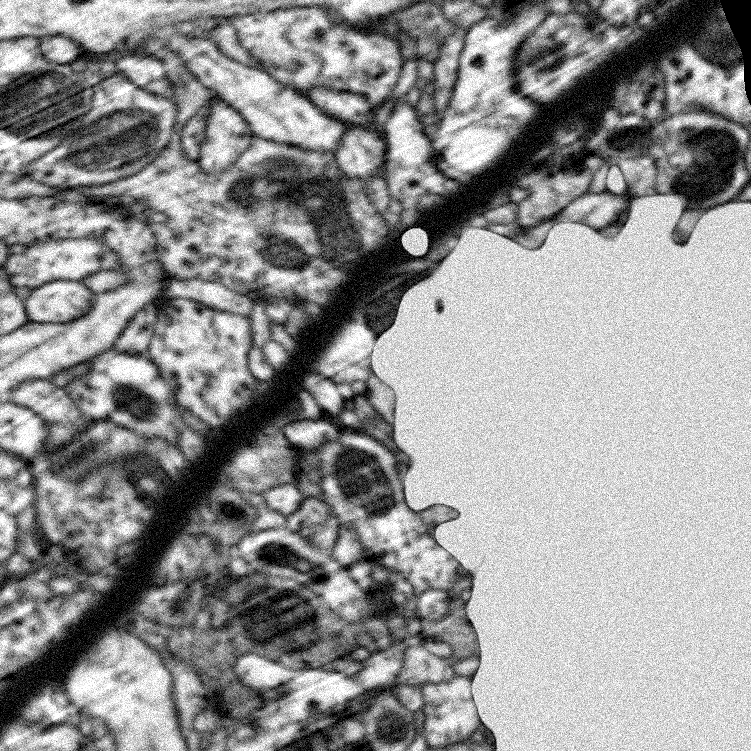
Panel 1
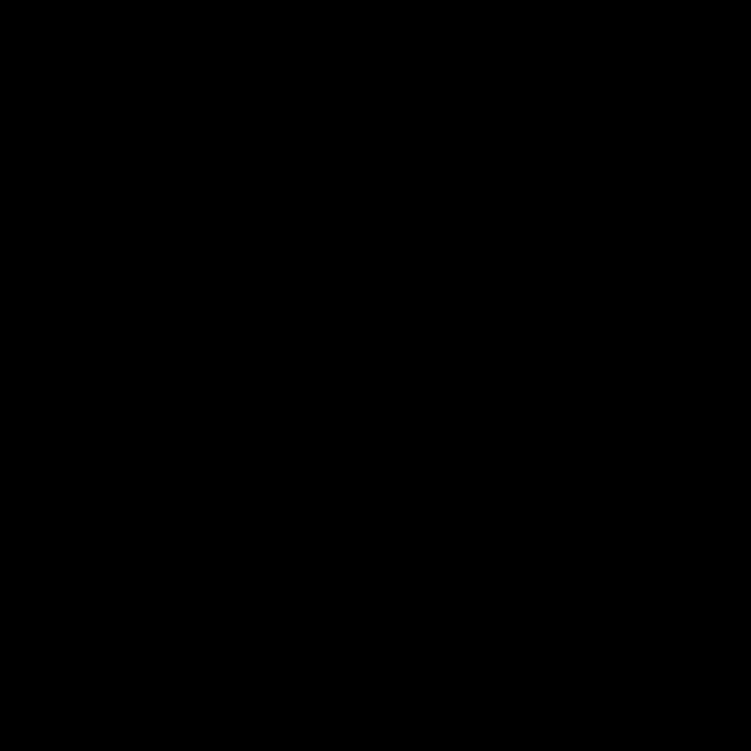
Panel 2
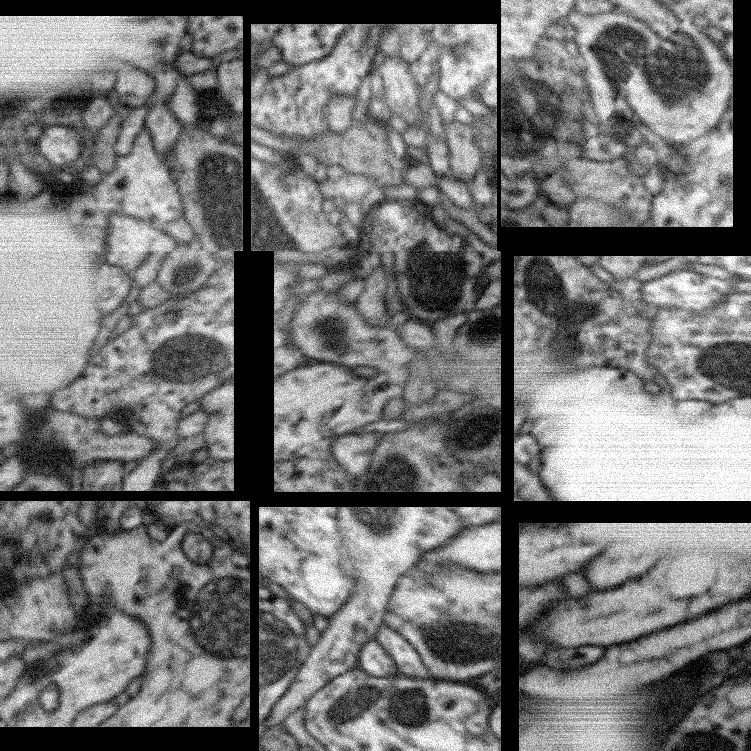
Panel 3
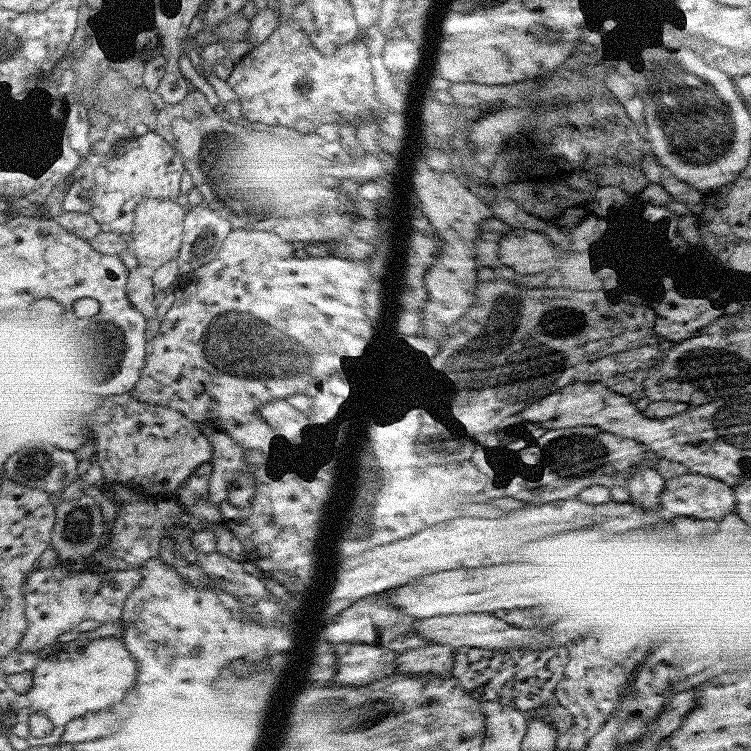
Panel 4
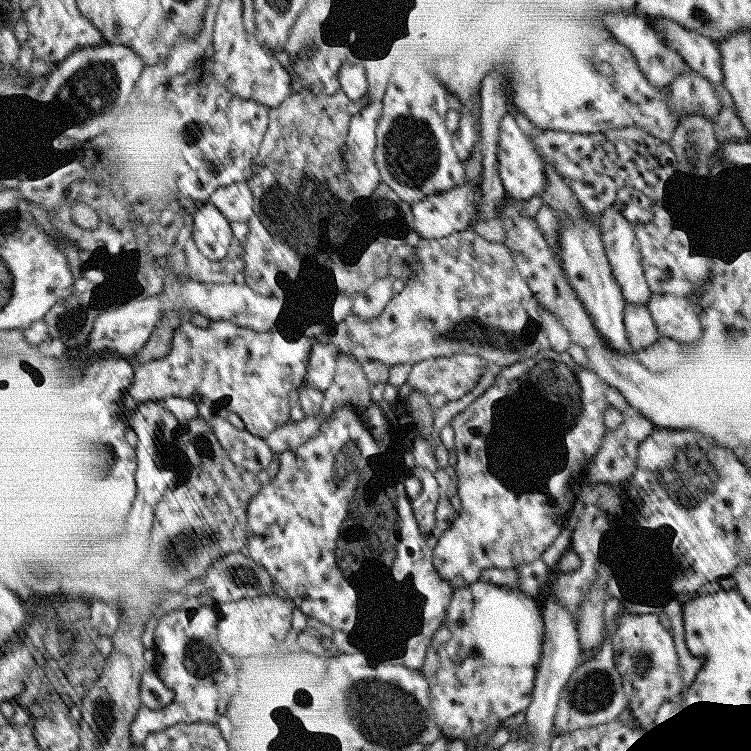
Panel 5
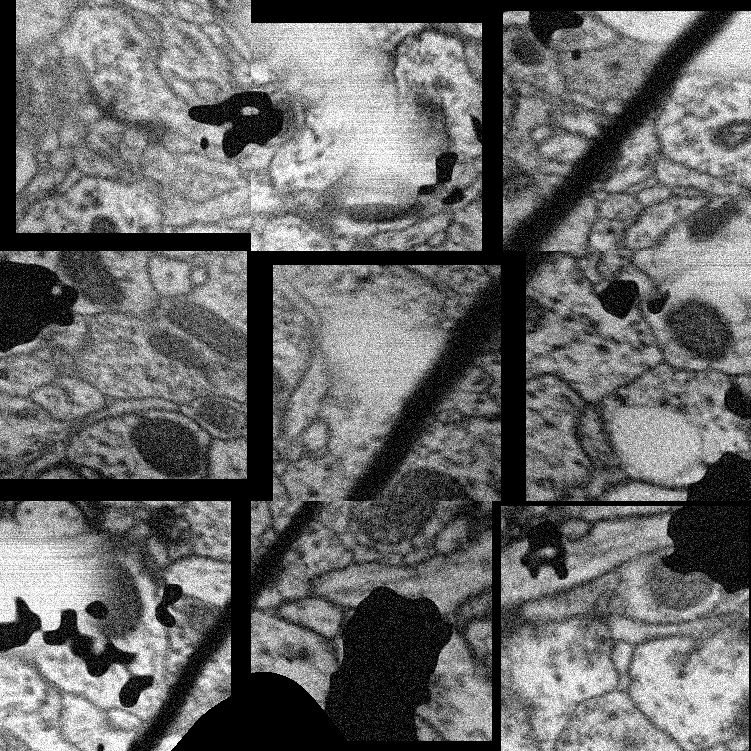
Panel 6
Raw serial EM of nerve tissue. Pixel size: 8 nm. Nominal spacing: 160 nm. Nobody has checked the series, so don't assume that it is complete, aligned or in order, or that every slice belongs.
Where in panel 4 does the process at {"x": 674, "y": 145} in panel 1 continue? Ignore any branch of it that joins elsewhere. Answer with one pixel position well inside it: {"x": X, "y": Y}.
{"x": 39, "y": 464}

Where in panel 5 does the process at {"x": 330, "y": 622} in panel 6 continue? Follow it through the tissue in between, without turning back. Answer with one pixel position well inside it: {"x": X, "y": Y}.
{"x": 620, "y": 243}

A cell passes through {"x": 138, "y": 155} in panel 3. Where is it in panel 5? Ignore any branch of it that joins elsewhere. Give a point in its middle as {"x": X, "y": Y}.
{"x": 201, "y": 674}

